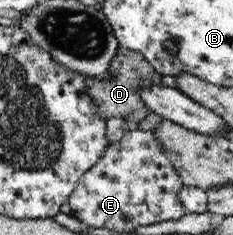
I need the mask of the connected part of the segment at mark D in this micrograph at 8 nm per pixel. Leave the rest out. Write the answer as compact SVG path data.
M119 47L114 54L114 58L110 60L108 64L108 76L106 78L96 78L95 76L87 76L84 74L85 91L89 95L89 98L93 101L93 104L97 106L97 116L104 121L112 120L112 118L123 118L131 124L135 124L136 127L139 123L146 119L147 115L152 113L152 110L148 109L146 103L142 101L142 90L144 87L164 86L162 76L155 72L155 68L147 61L147 58L138 50L130 50L124 47Z

